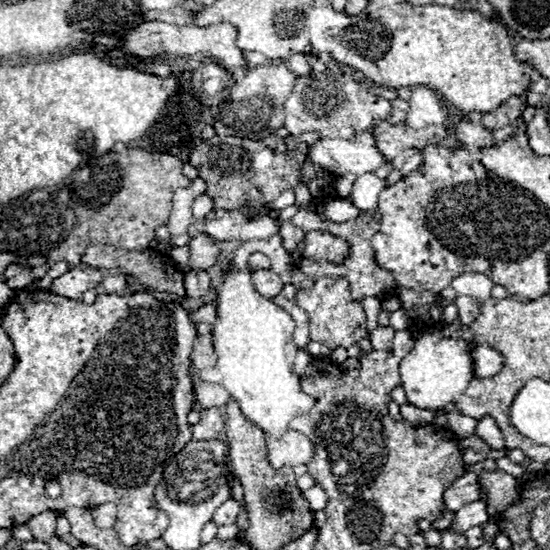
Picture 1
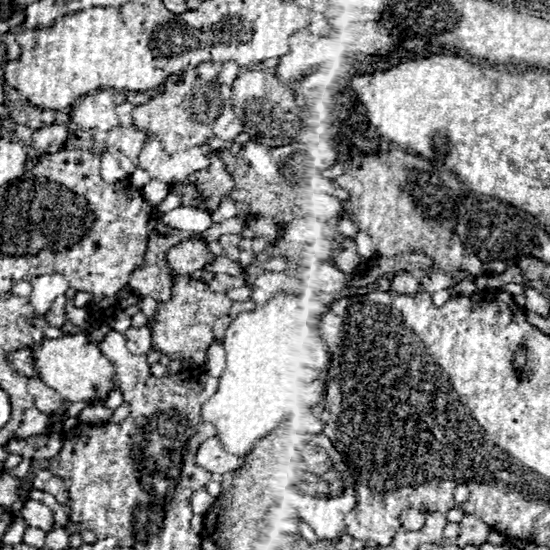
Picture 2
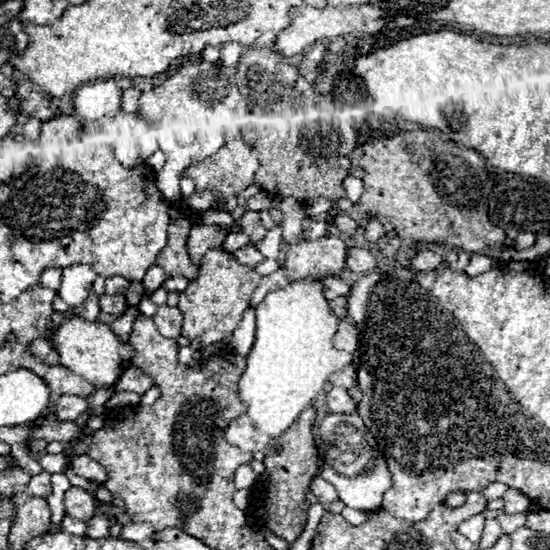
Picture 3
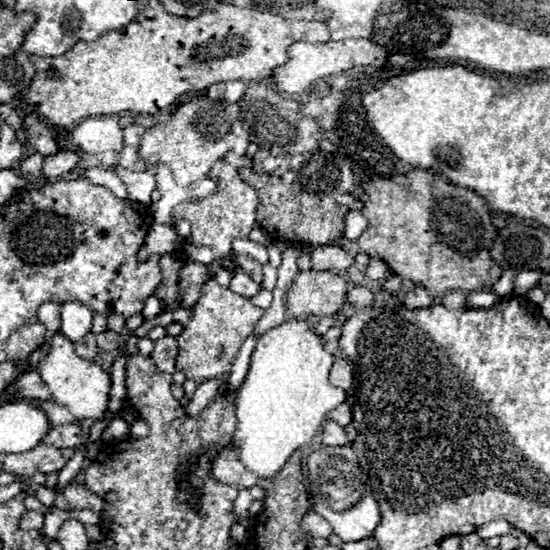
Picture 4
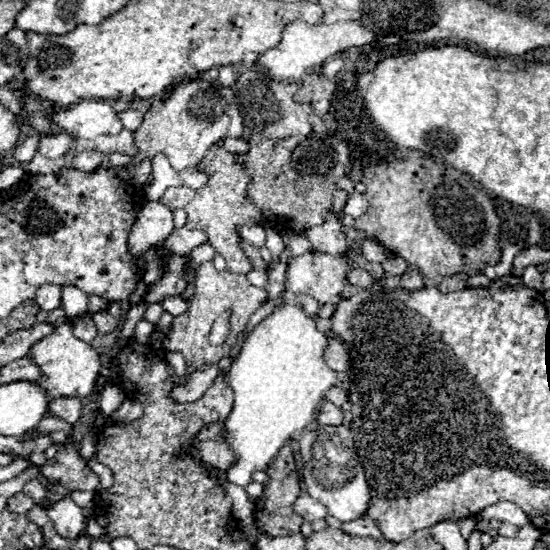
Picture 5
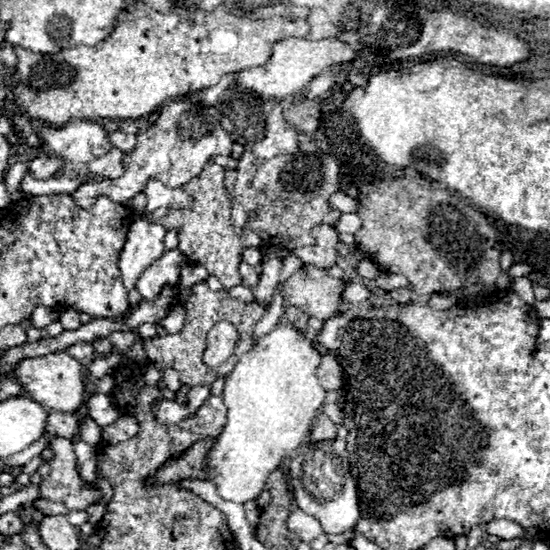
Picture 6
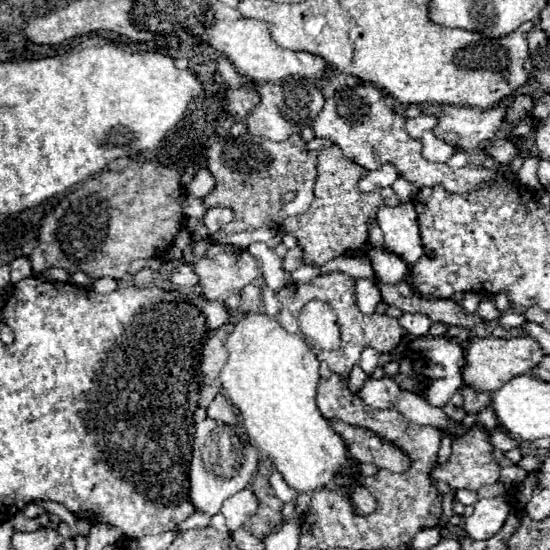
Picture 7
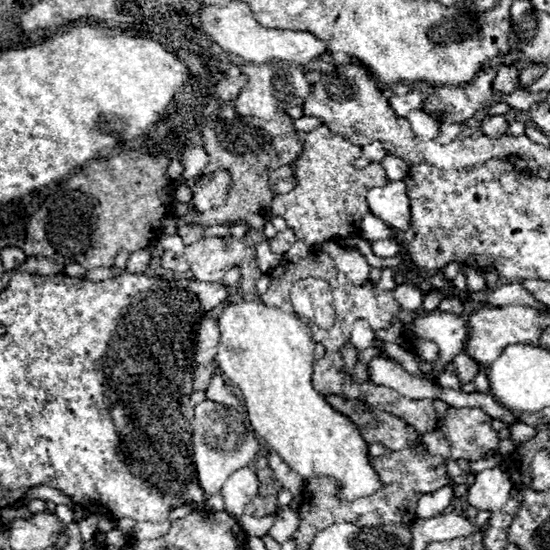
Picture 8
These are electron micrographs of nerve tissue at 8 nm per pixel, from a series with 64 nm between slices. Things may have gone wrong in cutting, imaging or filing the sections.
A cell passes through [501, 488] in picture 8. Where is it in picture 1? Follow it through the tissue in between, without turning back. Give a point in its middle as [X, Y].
[474, 514]

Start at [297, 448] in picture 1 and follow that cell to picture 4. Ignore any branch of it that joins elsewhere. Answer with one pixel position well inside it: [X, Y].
[227, 467]

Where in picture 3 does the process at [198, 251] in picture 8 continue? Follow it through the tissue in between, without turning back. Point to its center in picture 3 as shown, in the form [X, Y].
[324, 257]

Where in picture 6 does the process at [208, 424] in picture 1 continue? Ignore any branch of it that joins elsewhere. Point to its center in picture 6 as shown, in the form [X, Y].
[324, 430]

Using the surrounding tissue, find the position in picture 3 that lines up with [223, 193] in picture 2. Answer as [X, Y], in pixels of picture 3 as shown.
[245, 170]

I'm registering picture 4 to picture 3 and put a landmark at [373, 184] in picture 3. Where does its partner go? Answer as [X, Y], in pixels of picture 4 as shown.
[370, 221]

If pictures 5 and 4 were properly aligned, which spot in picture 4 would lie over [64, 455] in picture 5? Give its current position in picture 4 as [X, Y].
[69, 475]

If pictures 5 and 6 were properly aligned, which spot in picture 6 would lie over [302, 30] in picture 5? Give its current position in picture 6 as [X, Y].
[294, 47]

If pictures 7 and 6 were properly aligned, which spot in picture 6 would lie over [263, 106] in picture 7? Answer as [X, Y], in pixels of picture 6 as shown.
[278, 123]

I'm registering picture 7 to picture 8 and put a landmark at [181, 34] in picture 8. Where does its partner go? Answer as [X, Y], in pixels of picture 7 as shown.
[199, 50]

